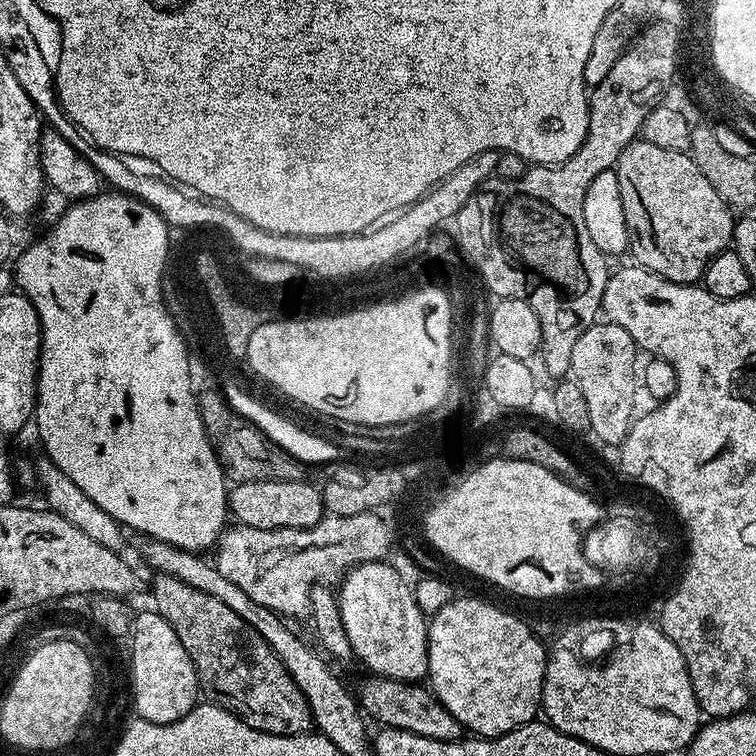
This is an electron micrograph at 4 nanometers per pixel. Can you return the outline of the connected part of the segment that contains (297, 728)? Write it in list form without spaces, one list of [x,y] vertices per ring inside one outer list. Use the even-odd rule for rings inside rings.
[[[157,573],[153,579],[153,607],[178,634],[179,642],[194,662],[197,685],[203,695],[205,692],[205,697],[211,703],[219,705],[224,711],[234,713],[251,729],[262,733],[299,736],[305,735],[313,727],[311,710],[302,690],[298,688],[289,671],[282,665],[281,659],[274,654],[273,648],[262,638],[258,630],[250,626],[230,606],[223,605],[218,598],[203,594],[202,590],[195,590],[176,576]]]

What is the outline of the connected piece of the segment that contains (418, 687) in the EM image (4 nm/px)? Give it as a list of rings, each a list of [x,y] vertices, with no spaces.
[[[375,674],[365,675],[358,690],[358,701],[365,717],[377,720],[377,725],[385,728],[406,730],[410,734],[422,734],[422,738],[434,738],[442,742],[461,739],[462,729],[458,718],[442,706],[442,702],[432,693],[431,687],[410,680],[395,680]]]

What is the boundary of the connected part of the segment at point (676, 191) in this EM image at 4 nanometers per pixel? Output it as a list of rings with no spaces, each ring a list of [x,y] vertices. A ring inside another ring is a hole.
[[[637,138],[626,146],[626,150],[622,150],[622,154],[618,158],[614,171],[618,178],[618,190],[622,194],[622,214],[626,214],[630,252],[631,255],[636,255],[635,263],[639,265],[639,267],[647,268],[649,272],[658,274],[662,278],[666,278],[675,284],[696,284],[697,281],[703,277],[709,262],[711,262],[719,252],[725,251],[725,249],[731,245],[732,226],[734,223],[733,209],[721,198],[718,194],[718,190],[714,190],[714,186],[710,186],[706,174],[702,174],[702,170],[698,170],[698,166],[694,163],[688,152],[662,150],[662,146],[654,146],[654,142],[646,142],[643,138]]]

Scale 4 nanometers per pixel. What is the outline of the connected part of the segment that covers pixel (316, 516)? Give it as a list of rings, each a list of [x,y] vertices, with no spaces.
[[[267,480],[232,484],[228,493],[228,510],[233,517],[237,516],[240,524],[254,526],[258,530],[312,528],[326,515],[323,491],[317,485],[309,484],[307,480]]]

